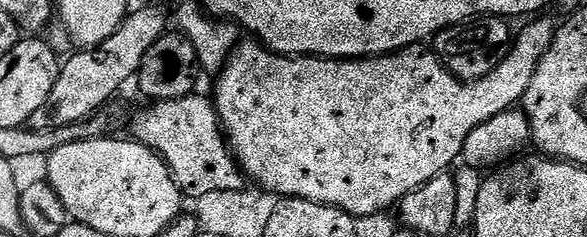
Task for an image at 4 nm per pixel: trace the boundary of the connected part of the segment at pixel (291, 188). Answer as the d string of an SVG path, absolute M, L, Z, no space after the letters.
M533 17L528 20L529 23L521 31L521 36L516 36L515 42L510 46L507 57L501 62L498 67L491 73L487 73L487 77L482 79L474 79L472 81L466 81L463 79L457 79L452 75L449 70L443 66L440 59L437 58L436 54L432 50L426 49L424 46L418 45L416 47L406 47L404 51L398 51L391 55L375 55L372 57L366 57L363 59L322 59L320 57L290 57L287 55L278 55L275 51L270 51L268 47L262 45L257 41L249 41L253 43L245 43L245 41L238 42L237 47L234 49L232 55L225 63L225 67L221 70L221 74L216 76L215 83L217 83L217 95L215 94L215 106L217 108L217 117L221 121L222 128L227 136L227 142L232 150L233 158L237 160L238 165L241 166L241 170L245 172L246 176L250 180L253 179L258 188L262 191L267 191L278 197L288 197L291 199L306 199L307 201L315 201L316 203L322 203L328 207L337 207L340 211L346 211L348 215L354 217L368 217L371 215L379 214L381 212L388 212L393 207L396 208L400 204L401 200L405 196L412 193L415 189L419 189L427 181L431 181L437 175L446 174L450 170L449 166L453 162L460 160L464 153L464 142L467 141L468 134L471 133L479 125L483 125L484 122L489 121L497 114L503 114L504 111L512 111L524 100L527 89L531 85L531 77L535 77L535 69L539 69L539 61L547 53L547 49L551 45L551 41L557 35L557 28L559 26L558 20L553 19L541 19L545 17Z

